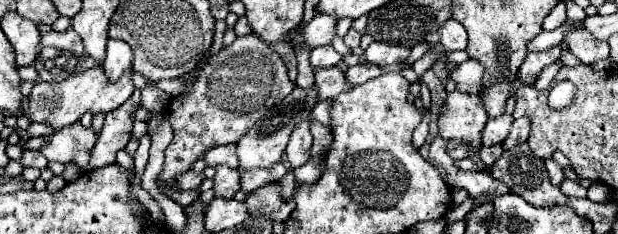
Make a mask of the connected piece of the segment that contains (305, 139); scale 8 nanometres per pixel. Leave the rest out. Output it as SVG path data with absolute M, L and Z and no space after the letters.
M305 118L293 128L289 144L287 144L287 158L289 158L291 168L297 168L311 158L309 156L311 142L313 142L313 136L309 132L309 118Z

